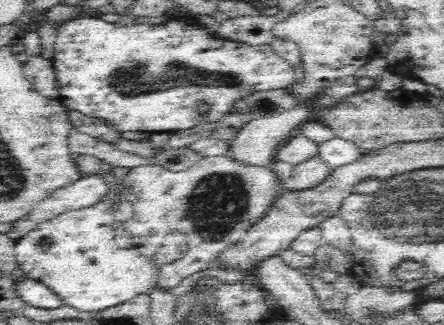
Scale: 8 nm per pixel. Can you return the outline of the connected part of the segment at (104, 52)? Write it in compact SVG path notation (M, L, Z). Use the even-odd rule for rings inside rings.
M196 16L187 17L170 17L163 18L156 22L141 22L136 25L119 25L119 23L109 23L108 20L103 20L99 17L81 17L71 21L65 21L59 25L57 36L54 41L54 56L52 57L53 69L55 70L56 82L59 90L59 100L67 108L85 114L87 117L92 117L101 120L105 125L113 128L123 135L125 132L171 132L179 130L191 129L194 125L201 122L202 116L197 105L201 102L209 104L209 110L206 113L206 121L217 121L225 115L229 115L229 111L233 111L233 103L244 99L249 93L257 91L267 91L271 89L287 89L295 80L293 68L287 63L284 58L279 57L270 45L249 45L229 39L223 39L220 36L214 37L205 29L201 28L201 24L197 22Z

